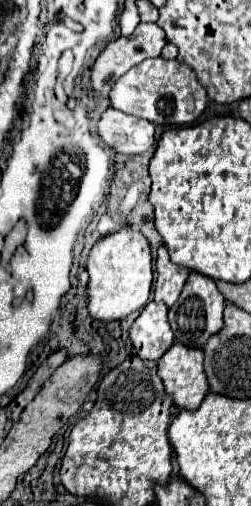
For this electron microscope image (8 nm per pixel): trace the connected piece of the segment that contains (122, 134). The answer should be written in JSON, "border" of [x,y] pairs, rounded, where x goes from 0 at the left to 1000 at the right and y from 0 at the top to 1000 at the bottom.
{"border":[[[426,213],[394,237],[394,269],[482,304],[570,304],[618,281],[618,245]]]}

